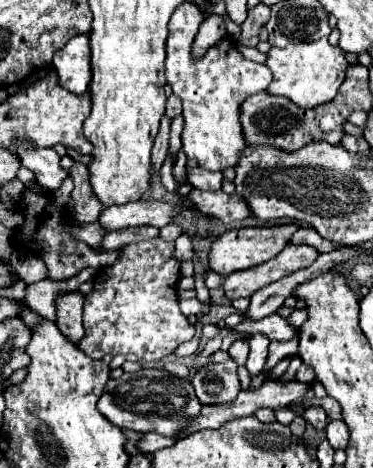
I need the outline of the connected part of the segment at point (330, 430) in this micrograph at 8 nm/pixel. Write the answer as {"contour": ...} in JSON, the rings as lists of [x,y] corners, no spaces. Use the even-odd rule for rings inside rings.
{"contour":[[[329,421],[325,431],[327,431],[327,439],[333,449],[347,449],[349,427],[345,425],[345,421]]]}

